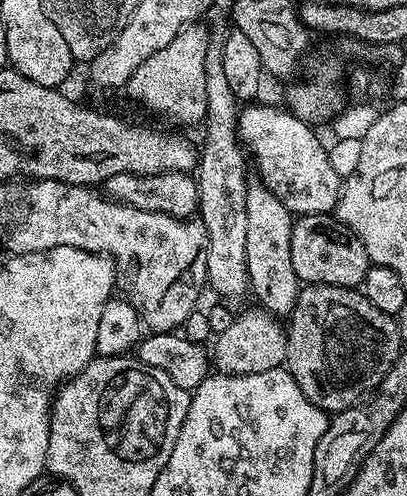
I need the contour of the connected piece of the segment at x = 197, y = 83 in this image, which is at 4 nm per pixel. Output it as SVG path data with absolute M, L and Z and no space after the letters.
M204 22L187 25L159 53L151 53L127 84L127 92L137 103L142 103L149 111L174 119L177 123L197 123L204 120L207 113L207 45L209 29Z

